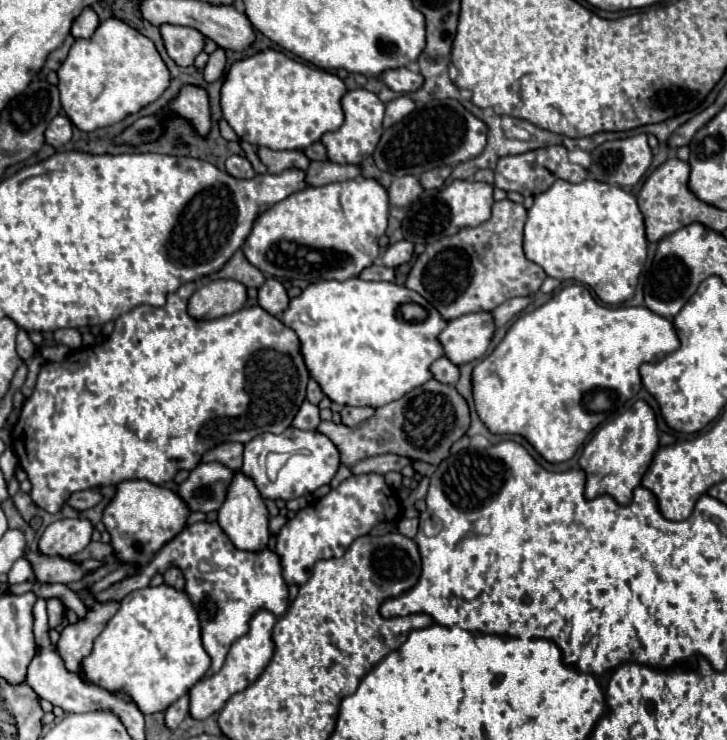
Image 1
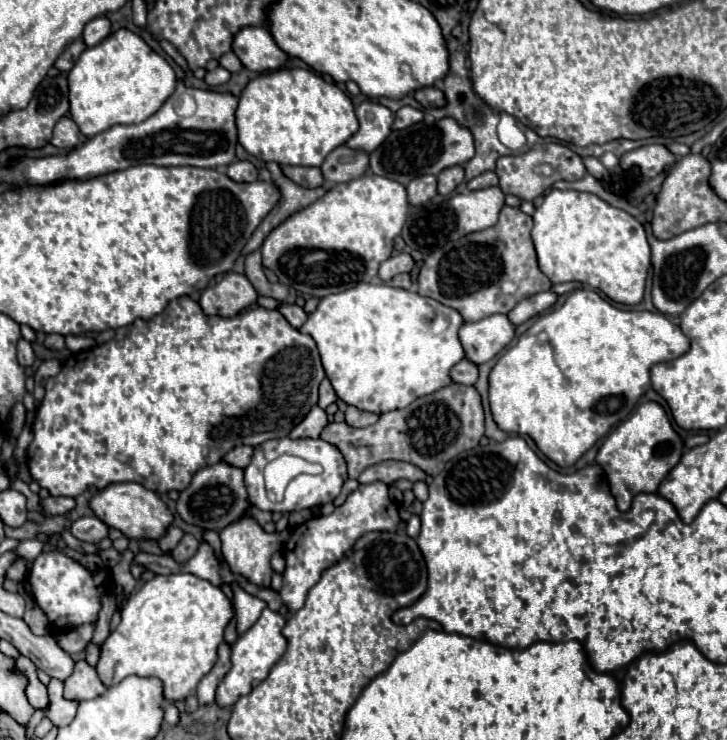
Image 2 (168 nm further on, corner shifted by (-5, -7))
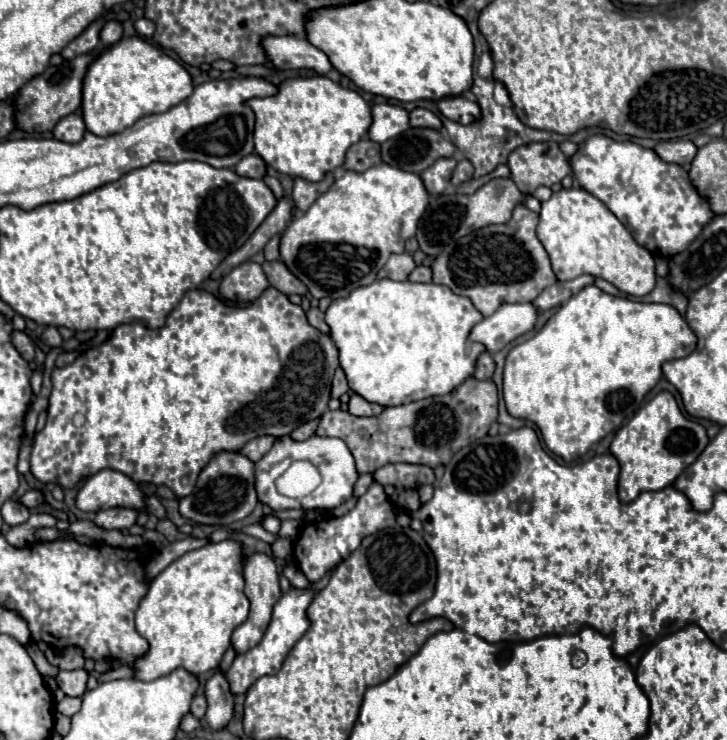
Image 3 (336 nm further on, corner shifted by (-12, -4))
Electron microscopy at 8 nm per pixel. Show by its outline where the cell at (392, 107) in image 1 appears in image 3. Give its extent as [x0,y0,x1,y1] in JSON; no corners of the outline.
[410,108,442,128]

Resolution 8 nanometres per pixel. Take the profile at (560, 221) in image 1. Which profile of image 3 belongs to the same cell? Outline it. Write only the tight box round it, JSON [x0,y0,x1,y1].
[536,188,656,296]

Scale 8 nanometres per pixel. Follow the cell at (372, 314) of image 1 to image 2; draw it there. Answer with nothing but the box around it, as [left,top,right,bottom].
[301,283,465,415]

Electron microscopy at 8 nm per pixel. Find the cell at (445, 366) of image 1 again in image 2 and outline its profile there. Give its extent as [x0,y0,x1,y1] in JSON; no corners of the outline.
[451,359,479,385]

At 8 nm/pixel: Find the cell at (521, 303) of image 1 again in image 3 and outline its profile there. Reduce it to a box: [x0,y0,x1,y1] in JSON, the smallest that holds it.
[532,274,594,312]

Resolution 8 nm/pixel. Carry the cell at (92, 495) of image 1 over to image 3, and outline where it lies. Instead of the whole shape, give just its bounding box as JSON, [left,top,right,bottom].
[20,490,44,510]

